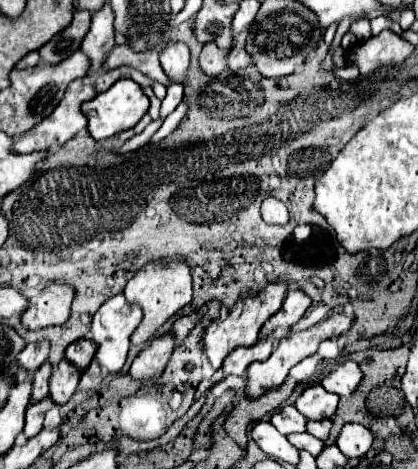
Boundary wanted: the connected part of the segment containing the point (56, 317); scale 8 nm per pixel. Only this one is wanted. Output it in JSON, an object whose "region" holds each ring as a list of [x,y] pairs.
{"region":[[[49,284],[39,296],[31,298],[31,306],[23,312],[21,324],[27,330],[41,330],[67,322],[73,294],[73,288],[67,284]]]}

